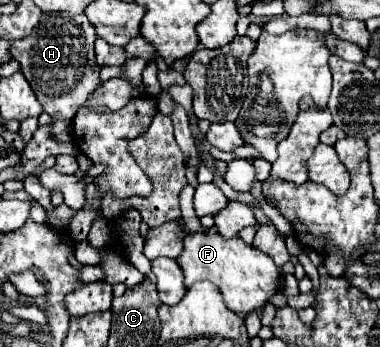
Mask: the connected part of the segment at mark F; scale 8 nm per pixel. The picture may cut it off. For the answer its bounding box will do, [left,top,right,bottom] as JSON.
[176,233,280,315]

